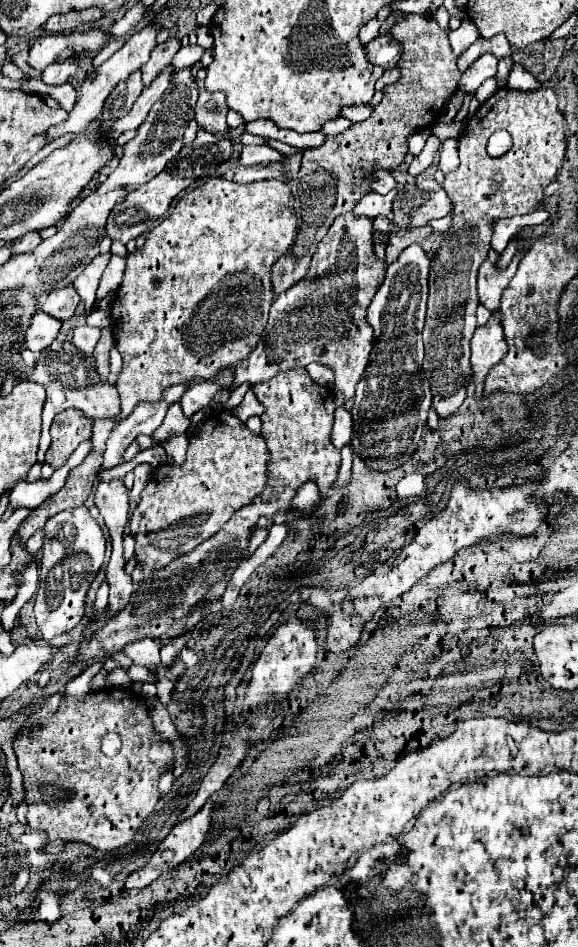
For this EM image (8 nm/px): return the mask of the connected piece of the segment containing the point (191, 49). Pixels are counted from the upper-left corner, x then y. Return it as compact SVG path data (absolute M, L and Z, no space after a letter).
M182 46L176 56L174 56L174 68L180 70L180 68L186 68L186 66L192 66L196 62L200 62L200 56L204 54L204 48L202 46Z

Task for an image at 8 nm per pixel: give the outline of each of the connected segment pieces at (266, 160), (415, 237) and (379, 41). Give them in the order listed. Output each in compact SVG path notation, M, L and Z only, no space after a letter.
M246 146L240 156L240 164L244 164L244 166L272 164L272 162L282 162L282 160L284 160L284 156L270 146Z
M420 226L420 228L412 228L412 230L394 228L390 232L390 240L388 240L388 248L386 248L386 269L400 256L400 252L404 248L408 248L410 244L420 244L426 236L430 236L430 232L432 232L430 226Z
M380 34L374 42L366 46L366 50L368 50L368 60L374 66L382 68L396 66L402 54L402 46L400 42L396 42L396 38L392 38L392 34Z

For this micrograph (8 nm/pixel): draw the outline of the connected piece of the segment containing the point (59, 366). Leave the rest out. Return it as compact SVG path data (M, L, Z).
M56 340L48 350L42 352L36 368L32 370L32 380L46 386L46 401L42 411L42 426L50 426L58 412L67 408L82 410L88 418L112 418L120 416L120 398L112 381L100 380L96 372L96 360L80 350L72 342Z

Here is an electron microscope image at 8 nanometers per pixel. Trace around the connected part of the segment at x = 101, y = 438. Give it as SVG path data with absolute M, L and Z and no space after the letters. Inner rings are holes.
M120 418L116 422L110 422L110 420L96 420L94 422L94 430L92 430L92 452L98 452L98 454L104 454L104 446L106 446L106 440L108 440L108 434L110 430L114 428L114 424L118 424Z

